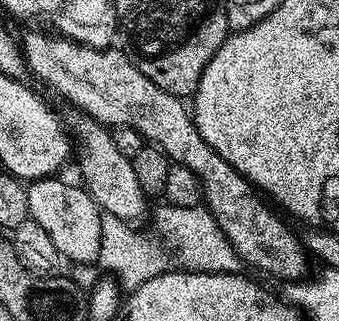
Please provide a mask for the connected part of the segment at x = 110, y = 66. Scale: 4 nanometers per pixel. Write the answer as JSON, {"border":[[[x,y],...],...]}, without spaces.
{"border":[[[45,30],[29,31],[33,32],[27,33],[25,37],[22,35],[19,40],[26,69],[30,73],[34,72],[43,83],[50,84],[63,99],[75,104],[78,113],[87,115],[110,129],[131,126],[131,130],[139,130],[139,134],[145,141],[163,150],[172,163],[187,166],[187,170],[191,170],[191,174],[199,178],[204,207],[208,208],[215,222],[219,222],[219,228],[223,230],[223,234],[227,234],[231,246],[240,254],[242,261],[248,267],[250,264],[251,267],[258,268],[261,272],[270,272],[271,275],[285,280],[284,282],[296,282],[310,275],[311,256],[306,252],[305,245],[301,243],[300,235],[296,231],[293,233],[272,212],[274,209],[262,199],[248,180],[237,173],[235,166],[219,158],[219,154],[215,154],[215,150],[211,150],[211,146],[203,142],[203,134],[199,134],[190,109],[182,97],[167,94],[167,90],[159,90],[159,86],[155,86],[155,82],[151,82],[151,78],[147,78],[147,74],[143,74],[131,62],[128,51],[121,49],[120,52],[117,46],[92,48],[86,44],[77,44],[65,36],[50,34]]]}

